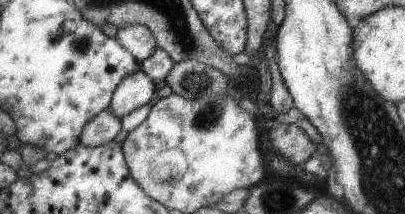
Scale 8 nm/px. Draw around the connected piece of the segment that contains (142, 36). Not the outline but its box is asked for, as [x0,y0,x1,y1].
[116,24,158,61]

